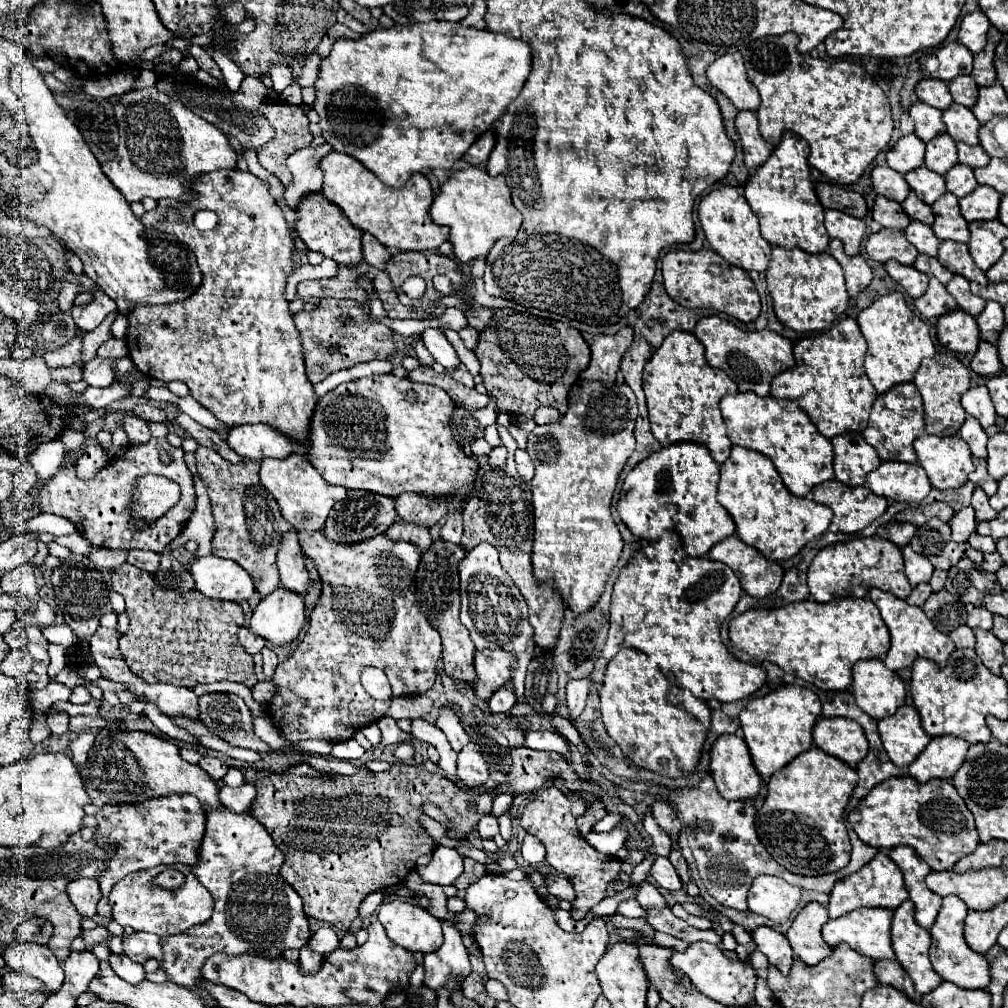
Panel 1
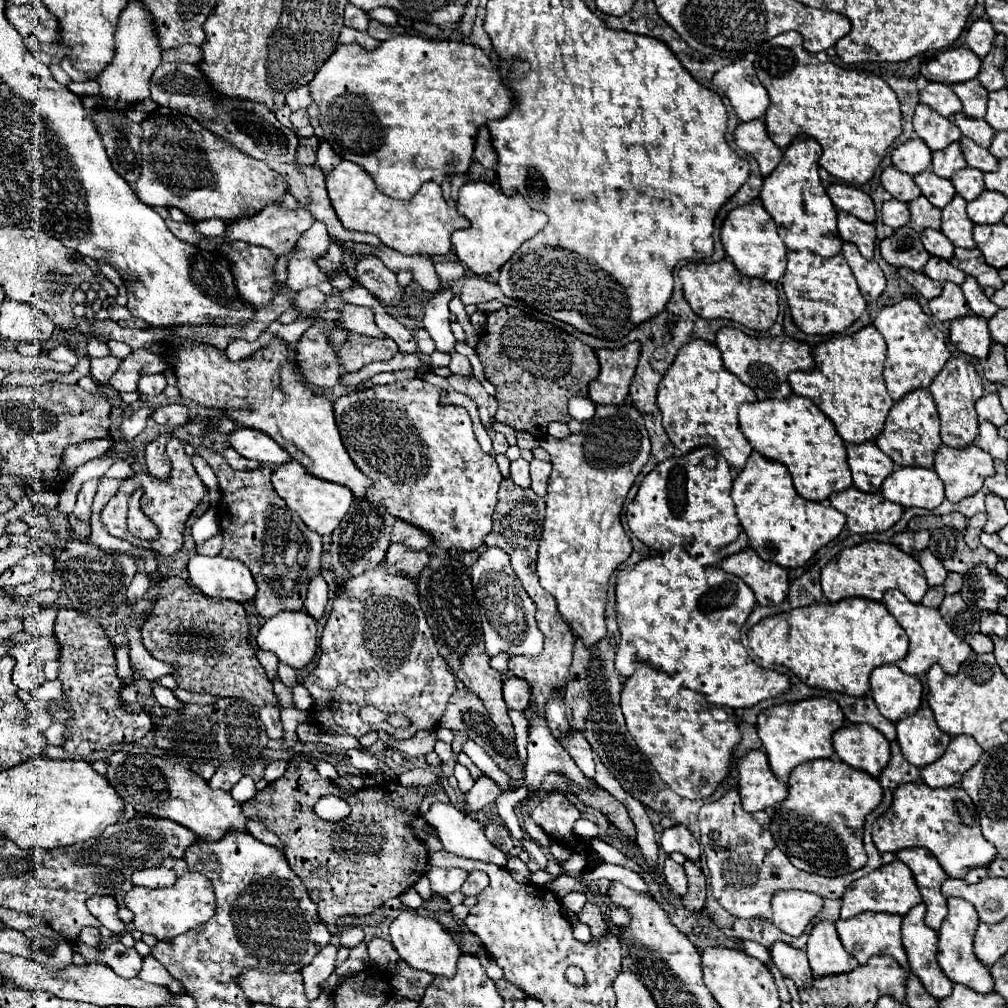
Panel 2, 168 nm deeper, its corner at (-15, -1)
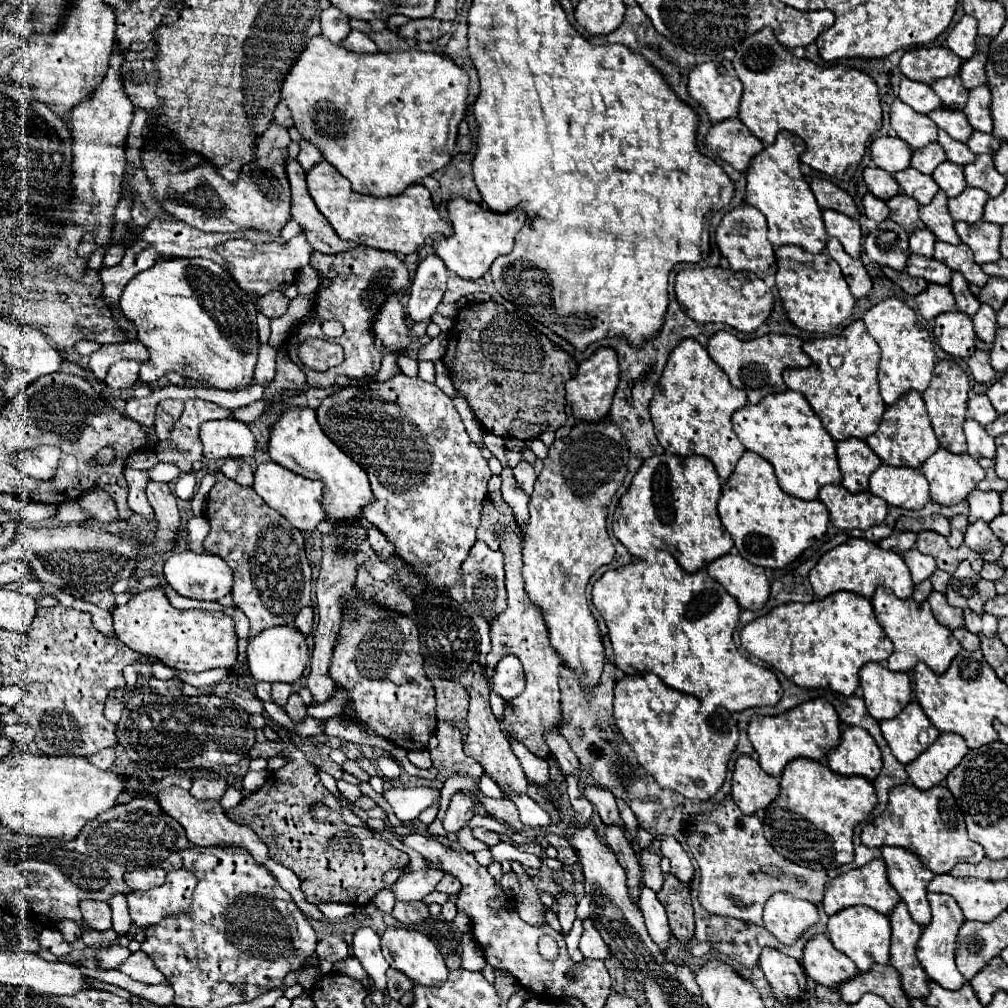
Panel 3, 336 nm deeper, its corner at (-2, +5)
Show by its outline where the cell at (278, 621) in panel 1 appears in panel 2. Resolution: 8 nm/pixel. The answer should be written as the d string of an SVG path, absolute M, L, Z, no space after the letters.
M282 611L268 619L256 635L258 649L274 653L280 663L294 669L304 669L314 659L316 641L316 621L304 611Z

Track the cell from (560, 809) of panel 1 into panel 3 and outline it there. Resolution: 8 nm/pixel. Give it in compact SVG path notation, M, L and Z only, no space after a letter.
M591 919L583 921L583 935L579 941L579 949L583 953L583 957L591 957L591 959L605 959L609 955L609 949L605 945L605 941L601 939L599 931L595 929Z

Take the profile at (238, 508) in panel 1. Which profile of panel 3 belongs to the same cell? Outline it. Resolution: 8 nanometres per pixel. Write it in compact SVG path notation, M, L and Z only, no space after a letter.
M215 471L213 475L215 475L215 485L209 491L207 511L205 511L205 517L211 525L211 531L203 541L205 551L219 555L233 569L235 581L233 581L231 597L235 607L239 607L251 621L251 635L259 633L259 629L265 629L267 625L293 625L295 613L303 605L311 605L311 567L305 557L305 539L301 531L295 529L275 509L271 509L255 493L253 487L239 485L233 479L227 479L221 471Z

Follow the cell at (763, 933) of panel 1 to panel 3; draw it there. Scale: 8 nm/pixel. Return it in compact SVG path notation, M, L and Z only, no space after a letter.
M765 947L759 957L759 967L773 987L773 995L783 1003L795 1003L807 989L807 975L799 961L783 955L779 949Z

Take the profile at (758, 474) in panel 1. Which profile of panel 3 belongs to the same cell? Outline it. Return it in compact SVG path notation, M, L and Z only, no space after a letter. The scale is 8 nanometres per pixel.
M753 451L743 453L731 477L723 483L717 509L739 555L753 565L771 569L781 569L797 559L807 547L823 537L829 523L827 507L821 501L803 501L783 493L777 485L773 465Z

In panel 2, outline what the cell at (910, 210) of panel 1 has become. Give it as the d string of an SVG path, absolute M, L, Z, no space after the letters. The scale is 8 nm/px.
M920 195L918 199L908 203L910 209L910 227L918 233L922 233L924 229L940 229L940 209L936 209L928 199L924 199L924 195Z

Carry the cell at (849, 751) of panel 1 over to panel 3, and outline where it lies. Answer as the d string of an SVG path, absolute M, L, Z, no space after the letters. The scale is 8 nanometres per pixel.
M847 727L839 747L827 753L827 763L835 773L861 775L873 781L881 771L881 751L865 729Z

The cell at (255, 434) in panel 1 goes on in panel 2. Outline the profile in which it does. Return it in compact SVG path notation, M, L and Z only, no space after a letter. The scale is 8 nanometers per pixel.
M238 427L228 435L228 443L246 459L256 459L258 463L282 465L290 461L290 455L278 447L278 443L262 431Z

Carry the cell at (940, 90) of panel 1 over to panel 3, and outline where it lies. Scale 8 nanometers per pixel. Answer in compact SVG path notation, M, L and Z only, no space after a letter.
M911 79L901 81L899 99L903 103L907 103L909 107L913 107L917 113L923 113L923 115L941 107L941 101L939 101L937 93L929 85L919 83L919 81L911 81Z

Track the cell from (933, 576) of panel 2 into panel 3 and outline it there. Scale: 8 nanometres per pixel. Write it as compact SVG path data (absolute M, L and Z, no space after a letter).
M915 547L909 549L909 551L905 551L903 559L905 559L905 563L907 563L909 571L911 571L911 577L913 577L915 585L919 585L923 579L931 577L931 573L937 569L935 559L931 555L919 553Z

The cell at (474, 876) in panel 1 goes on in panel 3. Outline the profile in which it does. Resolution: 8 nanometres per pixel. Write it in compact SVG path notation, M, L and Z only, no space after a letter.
M445 873L445 877L439 881L439 885L437 885L437 891L443 891L443 893L449 893L449 895L453 895L453 893L459 893L461 891L461 883L459 883L459 879L455 877L455 875L451 875L451 873Z

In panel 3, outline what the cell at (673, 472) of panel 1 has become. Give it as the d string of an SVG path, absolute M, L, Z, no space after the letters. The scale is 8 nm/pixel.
M655 455L639 467L631 487L619 499L613 533L638 561L657 561L659 551L669 551L687 573L695 573L733 549L731 535L717 515L719 495L721 481L707 457Z

